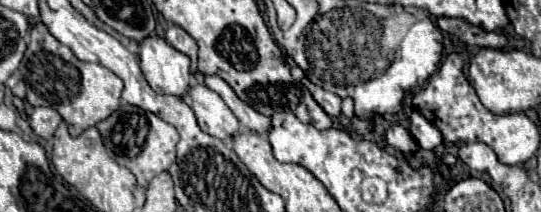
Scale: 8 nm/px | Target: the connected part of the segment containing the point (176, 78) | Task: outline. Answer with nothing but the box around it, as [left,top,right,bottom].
[139,36,189,96]

